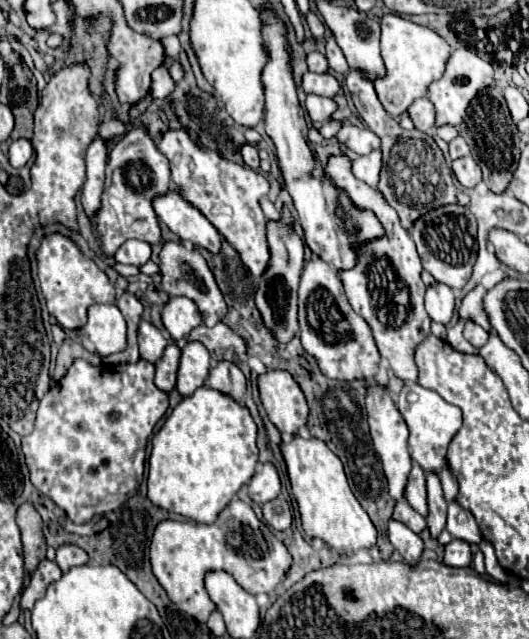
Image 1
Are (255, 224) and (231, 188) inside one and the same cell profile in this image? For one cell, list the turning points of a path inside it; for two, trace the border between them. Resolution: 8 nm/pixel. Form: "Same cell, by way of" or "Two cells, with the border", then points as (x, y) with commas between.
Same cell, by way of (236, 209)

